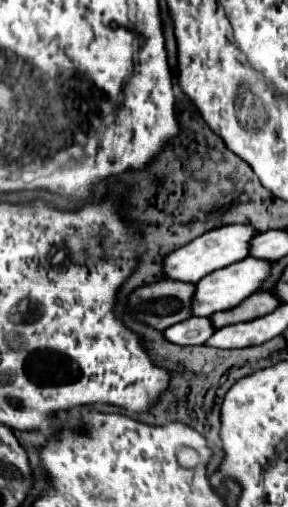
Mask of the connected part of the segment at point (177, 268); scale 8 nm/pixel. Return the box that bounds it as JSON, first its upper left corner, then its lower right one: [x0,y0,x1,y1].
[166,224,258,284]

